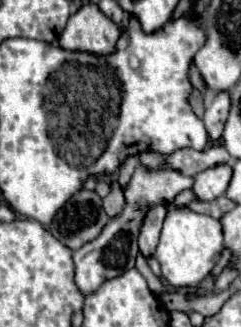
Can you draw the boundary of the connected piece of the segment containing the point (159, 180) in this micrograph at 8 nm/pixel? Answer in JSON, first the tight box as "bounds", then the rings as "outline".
{"bounds":[73,164,193,294],"outline":[[[139,164],[131,176],[129,184],[125,186],[125,208],[121,210],[121,214],[109,218],[103,232],[89,244],[75,250],[75,254],[73,254],[75,284],[81,288],[81,292],[85,292],[85,294],[95,292],[105,280],[111,280],[111,278],[121,276],[123,272],[135,268],[135,260],[139,256],[139,232],[141,232],[147,212],[153,206],[169,204],[179,192],[183,192],[191,186],[193,186],[193,178],[181,174],[175,168],[169,168],[169,166],[147,168],[147,166]]]}

